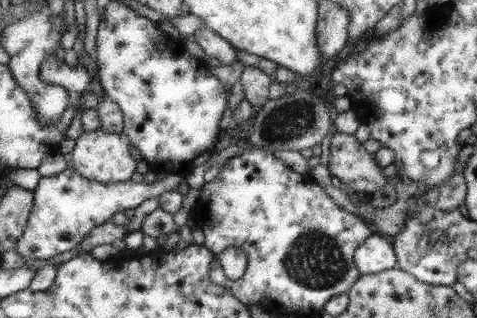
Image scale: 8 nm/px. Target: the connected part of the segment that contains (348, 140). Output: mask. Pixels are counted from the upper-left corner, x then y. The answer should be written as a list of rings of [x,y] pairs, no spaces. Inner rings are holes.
[[[335,132],[332,134],[329,144],[330,160],[328,170],[331,176],[335,176],[342,183],[348,184],[356,193],[370,194],[386,184],[387,177],[382,173],[382,168],[375,161],[375,156],[368,153],[362,143],[353,134]]]

